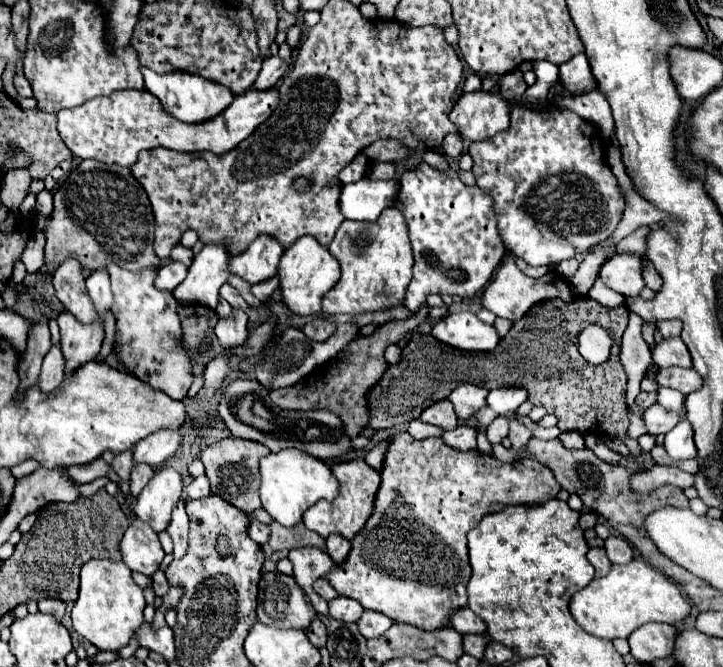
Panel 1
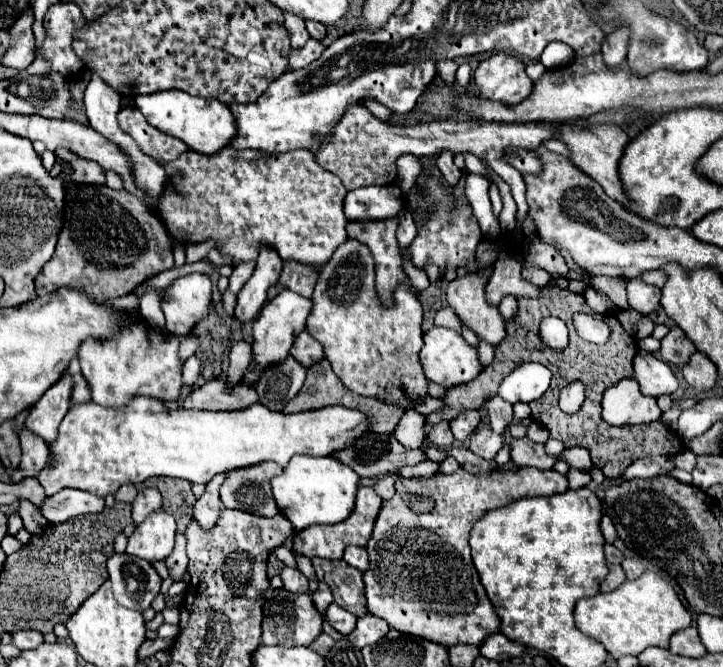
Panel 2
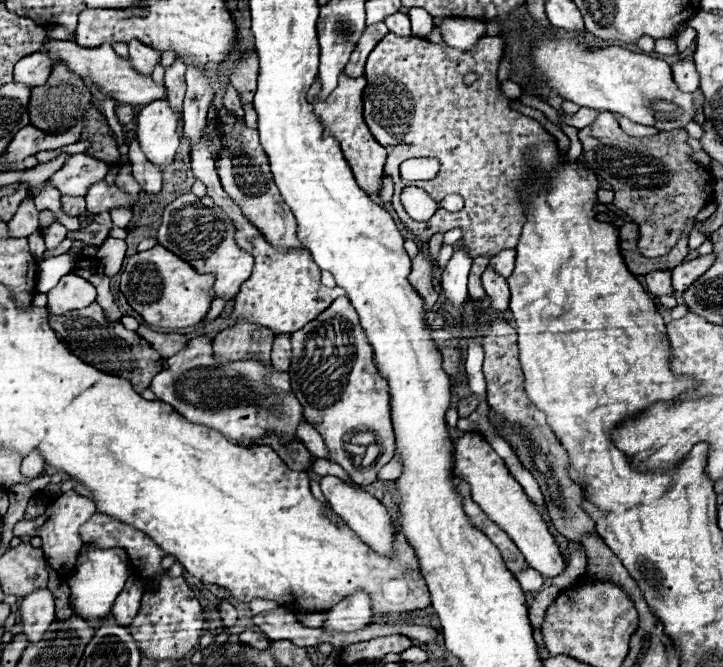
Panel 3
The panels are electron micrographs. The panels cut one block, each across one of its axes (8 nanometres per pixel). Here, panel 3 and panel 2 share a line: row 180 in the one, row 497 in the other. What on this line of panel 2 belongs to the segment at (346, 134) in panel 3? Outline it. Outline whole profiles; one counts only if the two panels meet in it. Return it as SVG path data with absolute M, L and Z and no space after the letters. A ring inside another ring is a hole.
M360 486L354 512L344 522L338 522L338 524L332 524L332 526L320 526L320 524L316 524L316 526L308 526L308 528L296 532L294 542L292 542L292 550L296 554L300 554L300 556L306 556L306 558L340 560L346 546L350 546L350 544L354 544L354 546L366 546L368 544L372 528L374 528L374 522L376 522L378 512L380 512L380 506L382 506L382 498L372 488Z

